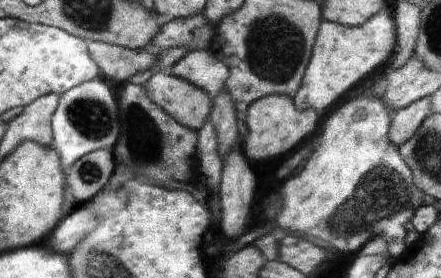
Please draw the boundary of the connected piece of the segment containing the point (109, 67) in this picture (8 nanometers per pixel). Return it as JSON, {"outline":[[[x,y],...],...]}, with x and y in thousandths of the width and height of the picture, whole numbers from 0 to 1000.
{"outline":[[[200,144],[200,173],[234,266],[270,309],[286,299],[311,255],[340,252],[358,223],[356,187],[342,173],[299,180],[215,144]]]}

